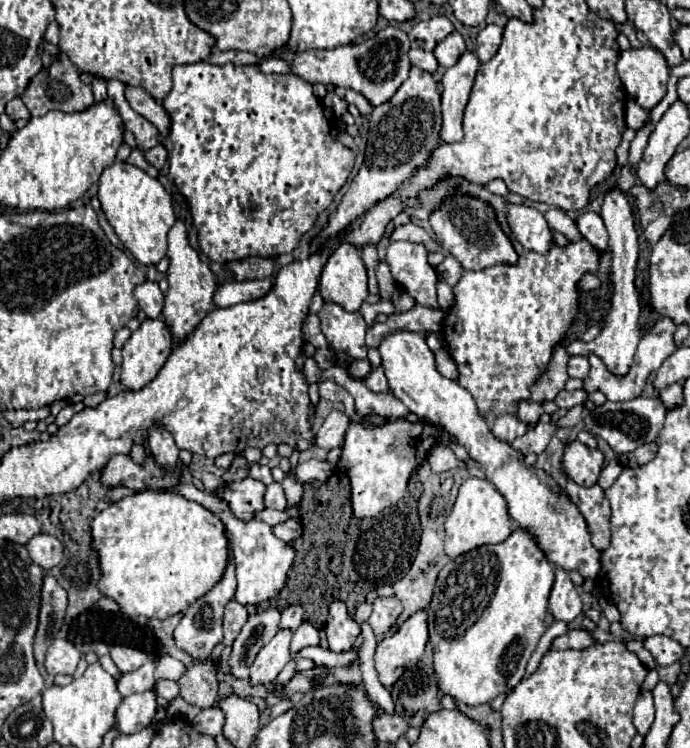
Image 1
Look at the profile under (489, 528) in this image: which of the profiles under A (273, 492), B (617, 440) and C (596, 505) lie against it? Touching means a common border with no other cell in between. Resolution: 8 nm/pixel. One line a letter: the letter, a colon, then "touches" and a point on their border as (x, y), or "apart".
A: apart
B: apart
C: apart

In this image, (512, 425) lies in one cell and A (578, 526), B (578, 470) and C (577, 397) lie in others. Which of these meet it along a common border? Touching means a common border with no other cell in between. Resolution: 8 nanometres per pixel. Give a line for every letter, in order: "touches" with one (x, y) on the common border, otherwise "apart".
A: touches (496, 436)
B: apart
C: apart

